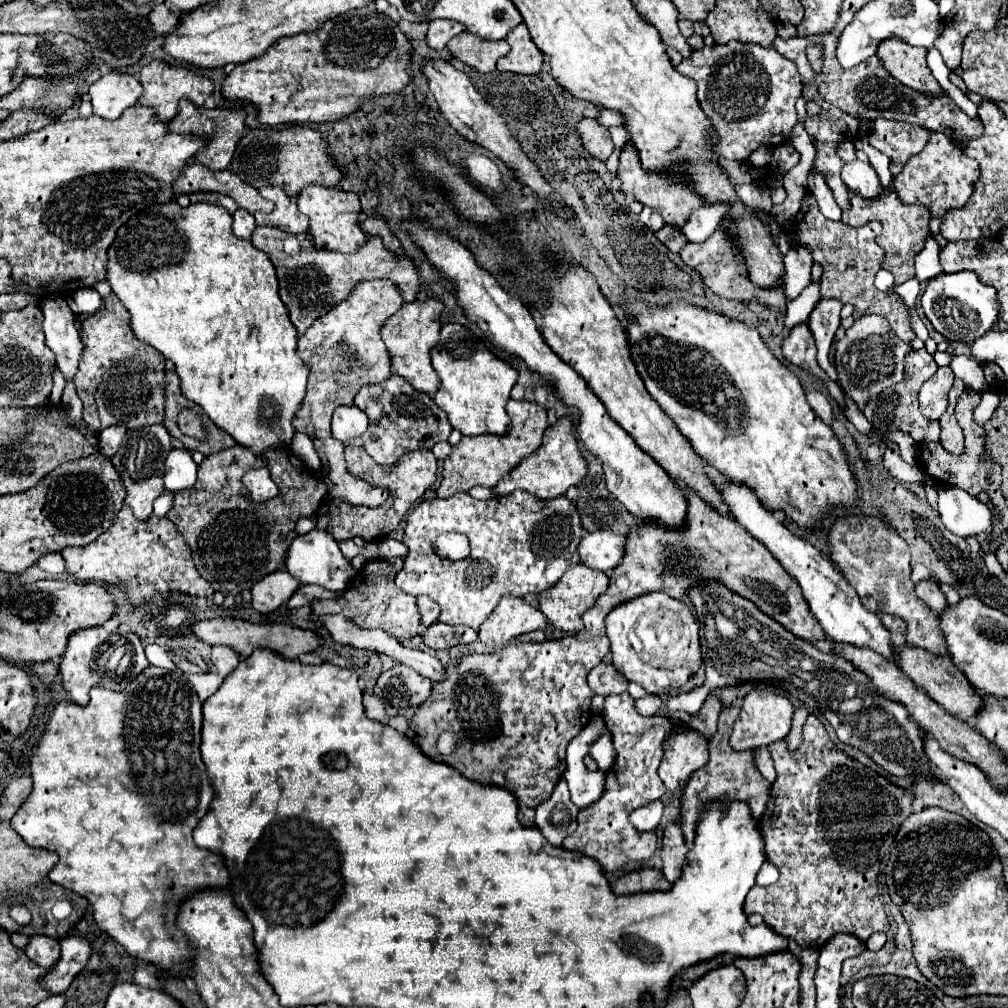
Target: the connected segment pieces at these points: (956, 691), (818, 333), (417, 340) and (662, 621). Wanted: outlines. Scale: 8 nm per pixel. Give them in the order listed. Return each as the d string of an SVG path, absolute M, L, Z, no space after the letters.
M905 646L905 648L897 648L897 658L895 658L897 666L911 676L911 680L915 680L915 684L919 684L937 704L941 704L949 714L969 722L973 720L981 708L983 708L983 698L979 696L979 692L971 686L971 682L967 680L967 676L953 664L953 660L949 656L931 656L929 652Z
M821 298L815 306L815 310L809 316L809 330L817 342L819 354L819 366L827 372L827 376L837 382L835 378L835 370L831 370L831 362L829 362L829 348L831 342L835 338L835 332L839 328L839 312L841 312L843 304L835 298Z
M437 298L429 300L415 300L411 304L403 304L403 308L387 320L381 330L381 338L391 352L391 366L393 372L403 376L415 390L433 396L441 384L437 372L431 366L431 350L439 344L439 330L441 330L441 312L443 304Z
M651 592L619 604L607 614L607 636L611 640L613 664L629 682L637 682L647 694L673 694L699 670L703 664L699 648L699 624L691 608L667 596L665 592Z

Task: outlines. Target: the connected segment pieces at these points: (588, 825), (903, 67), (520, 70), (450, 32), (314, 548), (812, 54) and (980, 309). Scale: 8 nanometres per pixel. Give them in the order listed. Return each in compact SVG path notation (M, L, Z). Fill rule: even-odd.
M629 692L607 696L601 716L613 736L617 760L609 770L611 778L607 778L605 782L603 796L595 804L579 812L577 816L579 826L571 836L567 836L567 840L563 840L563 848L577 850L585 856L591 856L607 872L611 872L621 868L629 860L641 862L651 858L657 848L655 832L643 834L635 830L635 826L629 822L629 814L635 808L655 802L665 794L665 786L657 774L657 768L663 758L663 742L675 732L675 724L669 718L661 718L661 716L649 716L649 718L641 716L635 710L633 698L629 696Z
M885 40L877 54L881 56L883 66L891 72L891 76L895 76L905 86L927 96L943 94L943 88L927 68L927 48L909 46L901 40Z
M525 24L515 26L507 38L511 52L497 62L497 70L501 72L514 72L517 74L537 74L543 64L543 54L533 44L529 30Z
M435 20L435 22L429 22L429 32L427 32L427 44L433 48L433 50L443 50L445 44L461 34L465 28L463 24L459 22L451 22L451 20Z
M321 504L319 510L317 510L315 530L311 530L303 536L297 536L293 540L293 544L289 546L285 566L301 584L319 584L319 586L323 586L327 590L333 590L333 592L343 592L349 586L349 582L353 580L355 570L351 568L349 560L339 550L339 544L333 538L333 534L329 534L329 516L327 516L327 506L325 504Z
M809 44L807 46L807 60L811 62L813 70L819 72L823 68L823 46L821 44Z
M955 272L939 274L927 282L927 290L921 296L925 316L933 328L943 334L947 340L973 344L979 336L995 326L999 320L999 300L995 288L983 284L973 272Z

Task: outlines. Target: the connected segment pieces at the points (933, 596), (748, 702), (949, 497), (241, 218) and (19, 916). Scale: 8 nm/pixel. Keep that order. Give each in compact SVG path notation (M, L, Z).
M925 580L925 582L917 584L915 586L915 594L935 614L941 614L945 610L945 606L947 606L941 588L935 582L931 582L931 580Z
M753 690L745 696L743 706L741 706L741 714L735 722L733 734L731 734L731 746L735 750L753 750L759 746L767 746L775 740L783 740L789 730L791 730L791 718L793 718L793 704L779 694L767 692L767 690Z
M941 484L939 514L947 530L959 538L977 536L991 528L991 510L965 490Z
M239 208L235 214L233 214L233 230L235 230L235 236L239 236L239 238L251 238L251 234L253 234L253 230L255 230L255 218L247 212L247 210L243 210L243 208Z
M19 904L19 908L9 908L9 914L11 914L11 918L13 918L19 926L25 926L25 924L31 922L29 912L27 912L27 908L25 908L23 904Z

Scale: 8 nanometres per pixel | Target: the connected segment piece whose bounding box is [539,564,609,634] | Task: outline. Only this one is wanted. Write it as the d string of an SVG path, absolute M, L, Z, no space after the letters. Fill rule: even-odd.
M577 564L577 566L571 566L567 568L567 572L563 574L563 578L559 580L559 584L555 584L555 588L549 588L547 592L543 592L539 596L539 610L547 616L547 620L557 626L559 630L565 630L565 632L579 632L583 628L583 620L581 616L593 608L595 600L607 590L609 586L609 576L605 572L599 572L599 570L593 570L585 564Z

